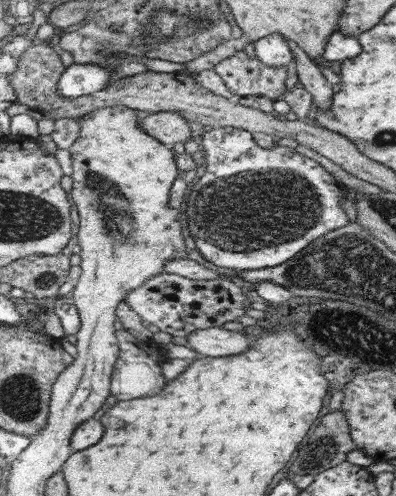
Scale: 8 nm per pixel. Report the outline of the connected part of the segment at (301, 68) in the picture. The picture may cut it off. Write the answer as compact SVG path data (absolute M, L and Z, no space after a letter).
M290 40L290 48L294 52L296 61L296 73L303 87L312 92L315 105L323 111L332 109L332 99L334 99L334 85L324 77L321 67L318 66L308 53L302 49L295 41Z

